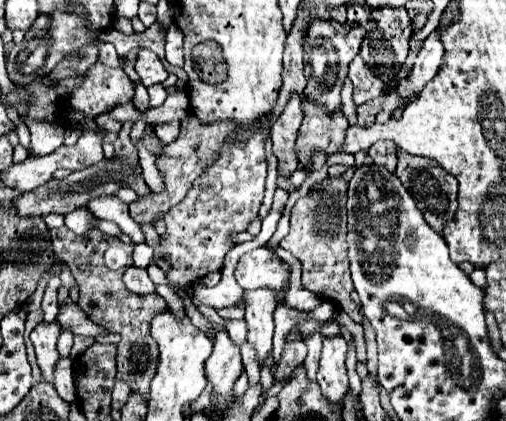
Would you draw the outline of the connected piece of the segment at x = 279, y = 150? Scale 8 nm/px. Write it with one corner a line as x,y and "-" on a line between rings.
294,94
288,100
284,112
278,116
278,120
270,128
272,150
274,150
274,156
278,158
278,176
286,176
286,178
290,178
290,174
298,168
298,158
294,154
294,142
296,142
298,128
304,118
300,102
302,98

